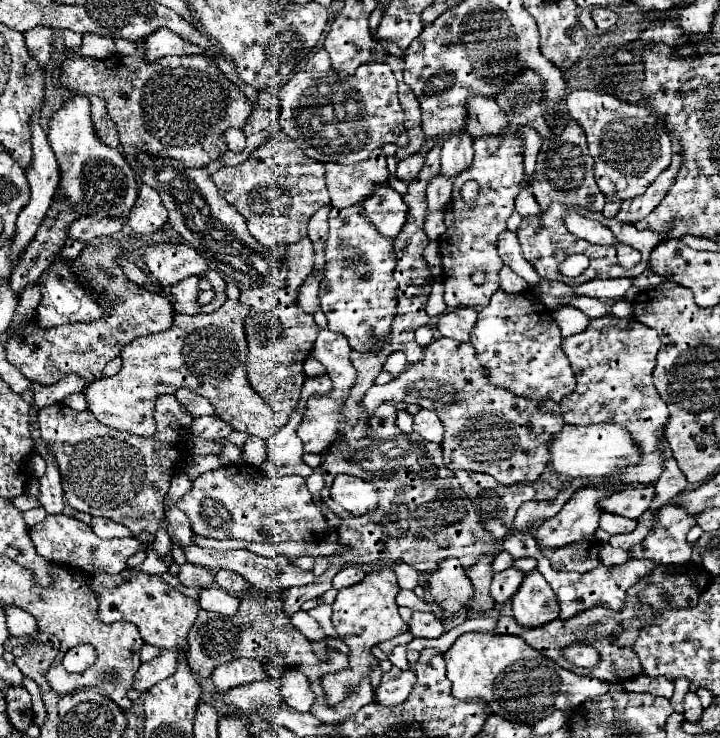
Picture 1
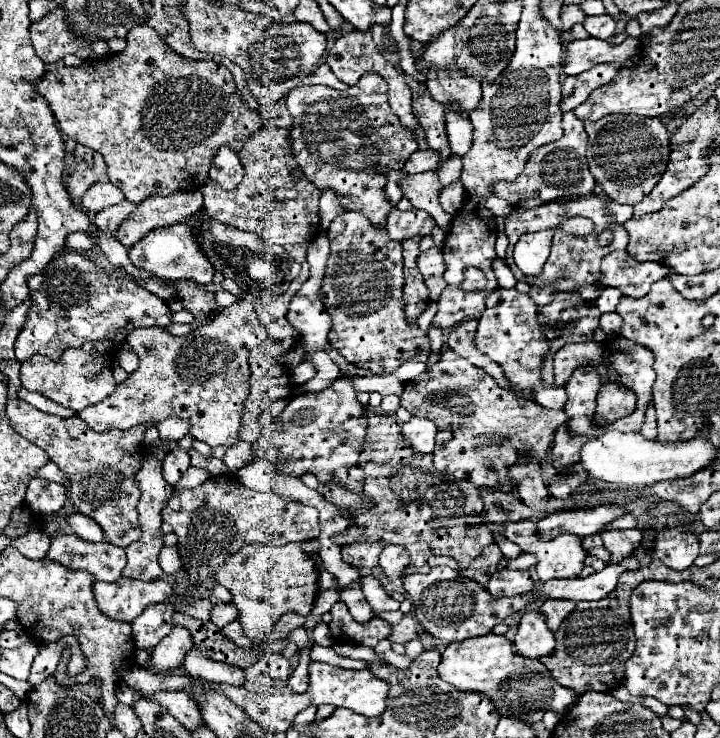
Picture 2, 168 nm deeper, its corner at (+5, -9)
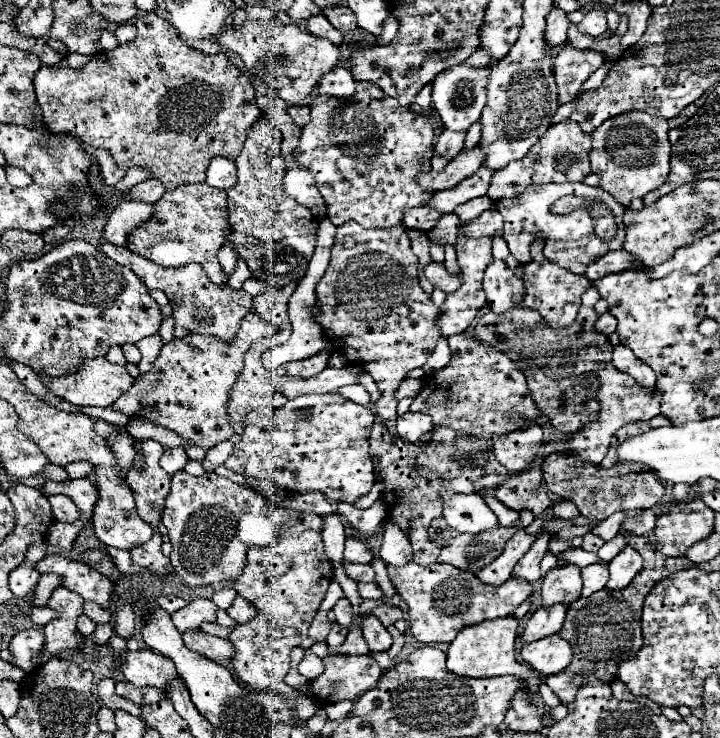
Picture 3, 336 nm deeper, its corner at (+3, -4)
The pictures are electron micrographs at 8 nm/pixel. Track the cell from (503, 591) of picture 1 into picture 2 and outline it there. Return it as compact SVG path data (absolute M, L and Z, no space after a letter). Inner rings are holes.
M501 569L493 573L489 585L489 593L493 597L515 597L529 593L533 589L533 579L529 577L527 571L511 571L511 569Z

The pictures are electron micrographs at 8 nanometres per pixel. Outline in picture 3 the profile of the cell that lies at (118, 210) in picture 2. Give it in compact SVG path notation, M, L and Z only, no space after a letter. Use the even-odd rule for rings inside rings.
M151 178L151 180L145 180L145 182L137 184L137 186L133 186L129 190L129 194L139 198L139 200L143 200L143 202L153 204L153 202L157 202L165 194L165 188L163 188L163 184L159 184L159 180Z

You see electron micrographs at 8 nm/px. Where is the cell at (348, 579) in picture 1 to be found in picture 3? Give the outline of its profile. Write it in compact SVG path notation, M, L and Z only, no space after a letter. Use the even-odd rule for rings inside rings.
M365 616L363 618L363 638L365 638L371 654L375 654L375 652L387 652L391 648L391 644L393 644L391 634L373 616Z

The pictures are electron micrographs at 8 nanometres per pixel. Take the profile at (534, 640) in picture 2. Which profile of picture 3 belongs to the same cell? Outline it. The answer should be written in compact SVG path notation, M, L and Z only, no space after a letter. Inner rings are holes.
M555 634L523 646L521 658L541 676L551 676L563 672L569 666L569 662L573 660L573 652L571 644L567 644L567 640L561 640L561 636Z

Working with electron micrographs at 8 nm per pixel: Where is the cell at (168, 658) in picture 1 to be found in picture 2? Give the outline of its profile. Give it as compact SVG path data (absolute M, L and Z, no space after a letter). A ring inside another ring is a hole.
M175 625L173 631L159 641L159 645L153 649L151 655L151 669L155 673L159 671L171 671L179 669L185 663L185 653L193 647L191 635L187 629Z

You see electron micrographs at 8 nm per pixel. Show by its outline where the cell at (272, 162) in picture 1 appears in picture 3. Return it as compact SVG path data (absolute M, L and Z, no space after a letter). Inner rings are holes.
M259 118L247 132L243 152L235 160L237 184L227 190L229 224L233 230L251 234L263 242L285 242L309 258L315 248L315 230L319 220L311 214L309 208L297 204L291 196L285 194L285 160L279 154L279 146L281 130L265 118Z

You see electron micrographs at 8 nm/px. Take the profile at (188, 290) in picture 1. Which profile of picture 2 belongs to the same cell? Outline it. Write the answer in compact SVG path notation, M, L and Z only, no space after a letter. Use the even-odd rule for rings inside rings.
M59 253L41 273L29 277L31 309L15 341L15 357L29 359L35 353L57 359L65 347L81 347L85 341L115 337L117 329L167 327L171 309L163 299L143 289L133 279L115 279L79 253Z

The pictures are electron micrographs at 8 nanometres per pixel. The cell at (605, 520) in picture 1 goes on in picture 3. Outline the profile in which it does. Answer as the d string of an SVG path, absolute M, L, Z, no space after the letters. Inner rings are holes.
M629 546L611 560L609 564L609 582L607 582L607 588L609 590L623 590L631 584L631 580L635 578L635 574L639 572L641 568L641 556L631 550Z

